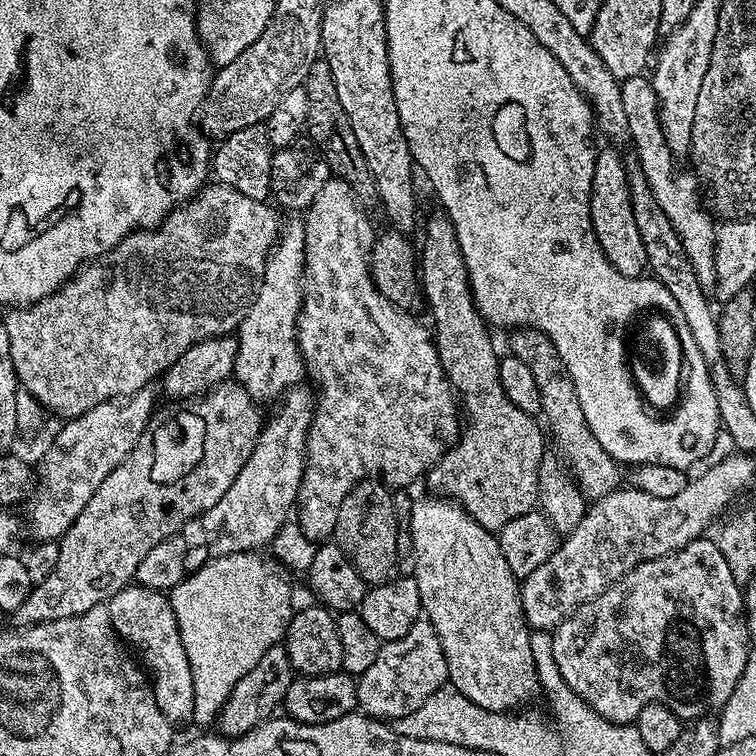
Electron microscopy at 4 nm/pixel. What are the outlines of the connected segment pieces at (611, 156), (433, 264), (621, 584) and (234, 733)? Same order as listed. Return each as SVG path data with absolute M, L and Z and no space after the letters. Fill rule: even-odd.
M601 151L596 157L590 218L594 222L594 234L606 258L619 272L627 276L643 276L648 272L646 246L642 246L642 234L638 234L638 222L634 222L634 206L630 200L628 185L628 164L616 152Z
M436 210L424 224L418 275L423 299L426 304L428 300L436 323L436 353L466 417L459 440L427 473L426 480L437 488L437 493L459 504L478 526L496 534L506 522L514 522L514 518L522 518L522 514L537 507L538 466L546 455L546 432L537 417L518 410L502 390L502 378L498 378L500 356L492 341L493 333L476 308L454 226L443 211Z
M708 539L695 540L682 546L682 550L671 552L662 558L654 558L650 562L642 562L637 568L627 572L621 580L609 584L601 596L581 604L578 610L574 610L572 616L567 616L551 633L554 662L566 686L570 686L570 690L574 690L574 694L578 694L578 698L585 700L602 718L615 724L630 724L638 718L638 714L642 714L646 706L661 704L669 708L682 722L691 722L707 717L709 713L719 713L730 698L730 694L734 694L734 688L738 686L738 680L742 678L742 670L746 670L746 662L750 655L744 593L734 574L730 574L730 566L726 563L726 558L722 558L719 543L715 539Z
M269 643L262 658L258 658L258 666L242 674L242 678L238 678L238 682L230 690L230 698L226 698L220 713L215 718L215 731L225 738L235 738L244 736L265 720L273 719L283 705L286 690L290 690L290 682L293 679L294 669L290 662L290 654L284 649L283 643Z

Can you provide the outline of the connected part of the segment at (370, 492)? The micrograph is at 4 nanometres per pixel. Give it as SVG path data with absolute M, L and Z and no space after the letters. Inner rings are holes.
M379 478L359 480L342 498L334 542L350 558L365 585L385 584L398 576L398 522L392 505L393 489Z

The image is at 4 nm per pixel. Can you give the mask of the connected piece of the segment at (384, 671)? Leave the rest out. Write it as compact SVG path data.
M421 618L414 622L414 626L410 626L410 630L406 630L406 634L402 634L402 638L381 643L378 658L374 658L370 670L363 672L356 681L356 703L363 715L394 722L413 710L418 710L418 706L422 706L422 702L426 702L430 694L434 694L447 684L448 667L446 654L442 654L442 642L438 642L438 634L432 623L426 618Z

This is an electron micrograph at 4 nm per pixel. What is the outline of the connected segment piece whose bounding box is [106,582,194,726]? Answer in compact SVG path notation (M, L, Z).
M133 582L109 598L106 607L114 630L142 665L158 710L162 710L173 726L187 725L194 714L194 682L171 599L164 592L155 592L153 588L143 588Z

